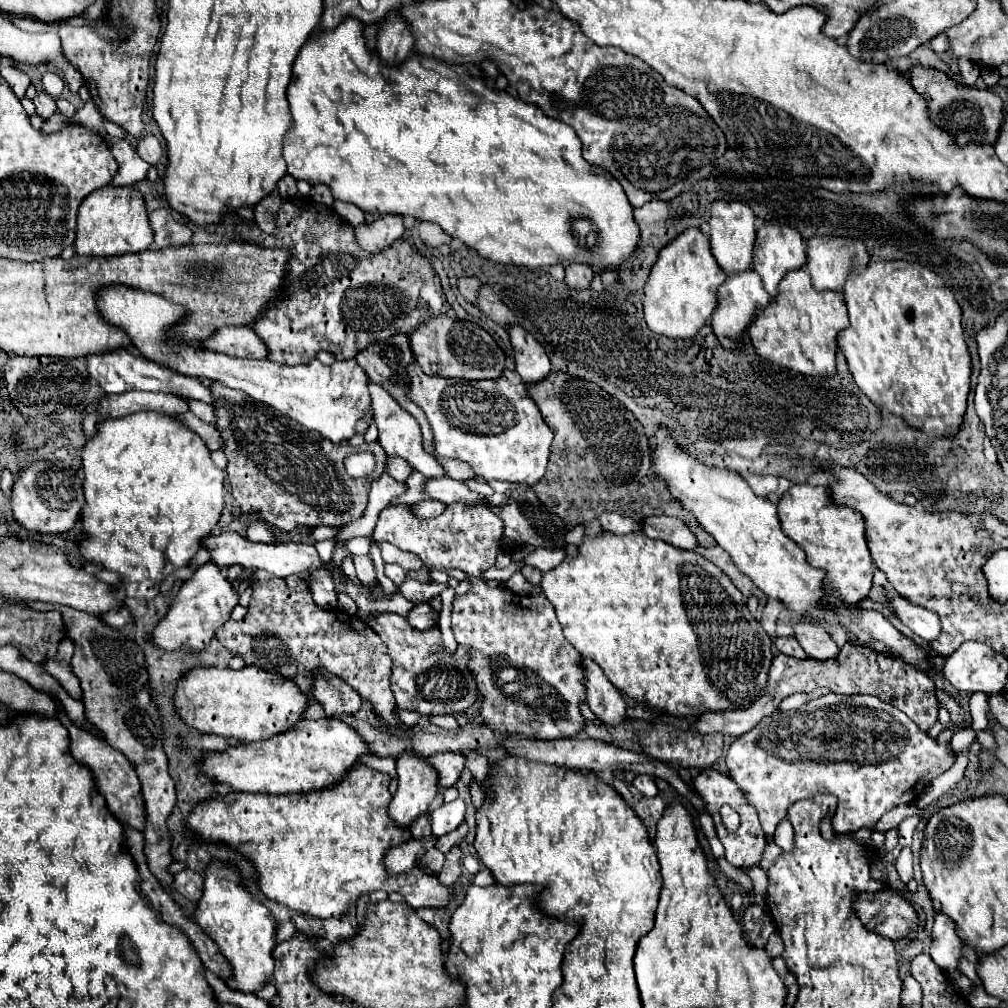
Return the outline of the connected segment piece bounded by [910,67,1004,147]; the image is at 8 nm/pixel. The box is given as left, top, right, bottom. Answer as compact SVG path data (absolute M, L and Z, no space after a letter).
M914 67L910 71L910 83L912 87L926 99L930 107L930 121L934 121L938 127L950 131L954 137L958 137L958 145L966 145L968 141L974 141L978 135L984 135L984 143L994 145L998 139L1000 125L1004 121L1004 101L994 95L988 89L976 89L968 87L964 83L954 81L942 71L936 69L924 69L924 67Z

